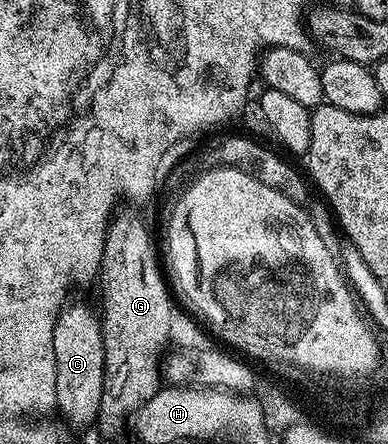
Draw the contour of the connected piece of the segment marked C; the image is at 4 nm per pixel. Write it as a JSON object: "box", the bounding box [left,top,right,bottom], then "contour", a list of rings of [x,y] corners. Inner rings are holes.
{"box":[53,303,105,427],"contour":[[[85,303],[62,307],[57,315],[53,344],[55,345],[56,410],[62,411],[77,427],[89,427],[98,422],[103,401],[105,380],[105,350],[101,316]]]}

